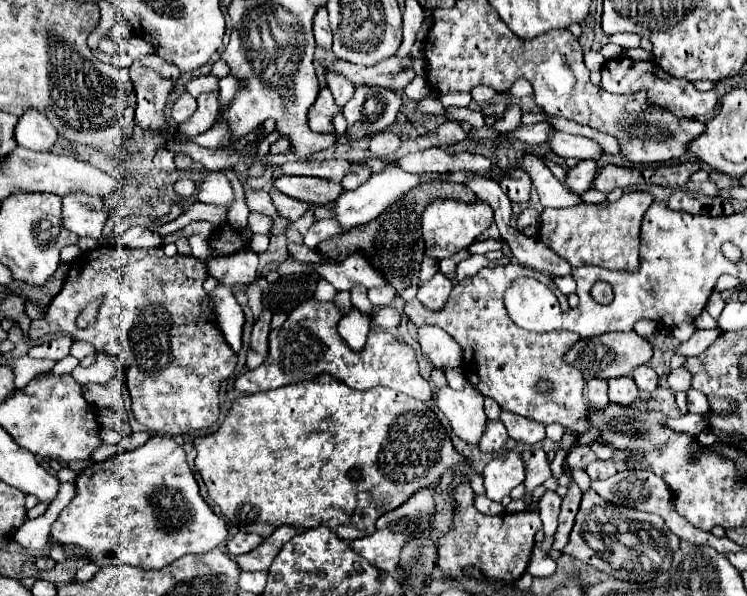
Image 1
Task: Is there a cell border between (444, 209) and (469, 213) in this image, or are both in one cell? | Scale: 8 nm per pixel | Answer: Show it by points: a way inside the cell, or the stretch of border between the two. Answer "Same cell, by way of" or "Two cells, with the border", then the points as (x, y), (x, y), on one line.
Same cell, by way of (456, 213)

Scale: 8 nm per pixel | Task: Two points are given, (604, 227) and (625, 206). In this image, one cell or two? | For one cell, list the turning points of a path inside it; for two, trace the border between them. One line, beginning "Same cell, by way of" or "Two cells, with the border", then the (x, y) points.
Same cell, by way of (614, 219)

